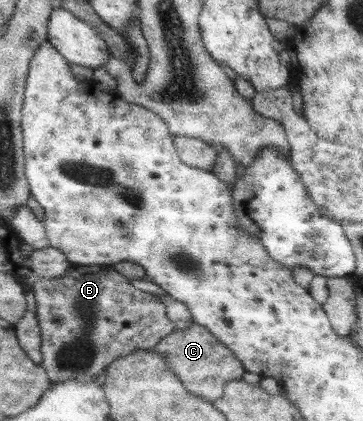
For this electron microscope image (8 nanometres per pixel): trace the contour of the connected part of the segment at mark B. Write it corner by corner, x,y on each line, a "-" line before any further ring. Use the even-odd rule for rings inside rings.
71,264
62,278
40,281
31,288
41,331
41,366
52,382
68,379
91,382
94,378
104,380
106,368
115,359
135,349
151,349
176,329
175,322
168,319
166,303
162,298
136,289
110,264

